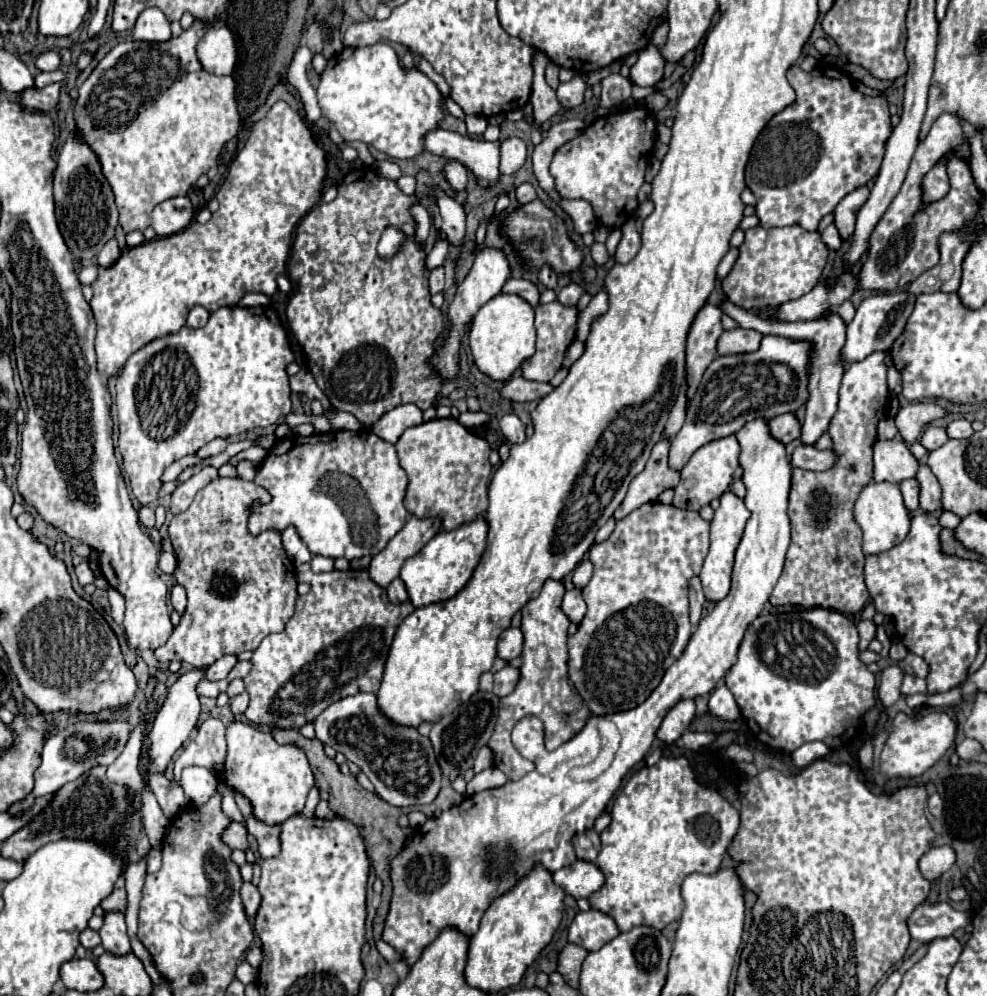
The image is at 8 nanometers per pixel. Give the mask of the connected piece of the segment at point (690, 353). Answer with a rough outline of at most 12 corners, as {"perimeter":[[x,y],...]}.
{"perimeter":[[700,309],[686,343],[686,399],[718,355],[722,311]]}

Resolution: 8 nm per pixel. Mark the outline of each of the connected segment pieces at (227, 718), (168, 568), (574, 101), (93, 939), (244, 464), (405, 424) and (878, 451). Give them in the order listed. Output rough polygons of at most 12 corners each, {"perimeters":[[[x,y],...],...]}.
{"perimeters":[[[230,705],[215,707],[211,716],[221,719],[227,727],[234,721]],[[170,551],[160,553],[158,567],[172,575],[176,557]],[[582,75],[560,83],[556,89],[560,105],[578,107],[584,99]],[[84,929],[80,943],[86,949],[100,945],[100,935]],[[250,461],[236,465],[238,477],[252,481],[258,465]],[[398,405],[368,431],[396,443],[408,427],[422,423],[416,405]],[[876,441],[874,479],[900,483],[918,461],[904,441]]]}

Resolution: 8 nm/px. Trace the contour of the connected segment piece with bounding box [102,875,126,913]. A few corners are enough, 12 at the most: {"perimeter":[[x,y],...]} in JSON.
{"perimeter":[[124,875],[116,881],[112,897],[102,901],[102,909],[126,911],[126,891],[124,891]]}

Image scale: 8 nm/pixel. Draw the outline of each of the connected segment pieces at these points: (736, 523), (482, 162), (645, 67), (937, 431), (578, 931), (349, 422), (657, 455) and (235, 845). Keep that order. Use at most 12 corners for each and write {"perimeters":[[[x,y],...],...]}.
{"perimeters":[[[726,491],[710,521],[700,579],[708,601],[730,591],[734,551],[750,513]],[[432,129],[424,149],[466,165],[488,187],[498,181],[500,143]],[[650,43],[640,51],[630,79],[652,87],[662,79],[666,61]],[[928,427],[920,443],[934,451],[948,441],[944,427]],[[580,911],[568,941],[598,951],[616,935],[612,917]],[[326,411],[332,429],[364,431],[352,413]],[[670,443],[654,445],[646,469],[632,479],[616,521],[676,487],[680,475],[668,469]],[[234,821],[224,831],[230,849],[246,849],[246,827]]]}

